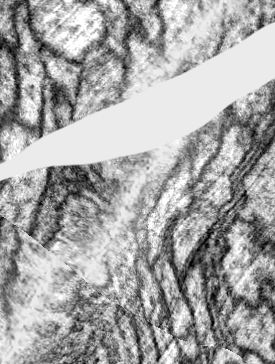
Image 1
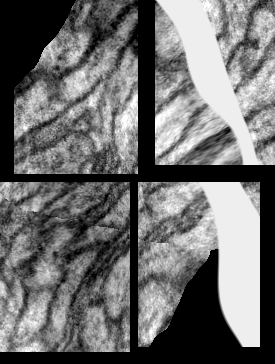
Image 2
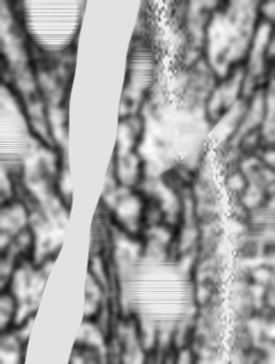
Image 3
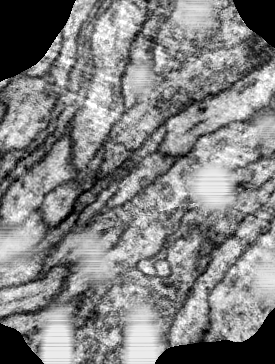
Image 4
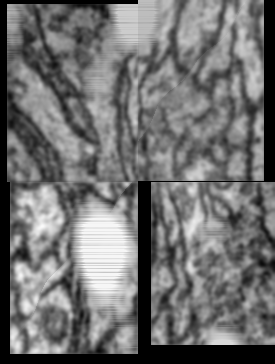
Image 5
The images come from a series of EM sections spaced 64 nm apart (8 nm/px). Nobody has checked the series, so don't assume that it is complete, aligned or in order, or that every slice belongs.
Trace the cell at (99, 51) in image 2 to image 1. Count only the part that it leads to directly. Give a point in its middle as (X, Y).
(30, 79)

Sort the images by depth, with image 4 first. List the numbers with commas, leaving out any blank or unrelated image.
4, 5, 3, 1, 2

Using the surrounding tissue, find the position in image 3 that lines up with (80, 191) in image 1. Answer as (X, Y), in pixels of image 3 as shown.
(254, 155)

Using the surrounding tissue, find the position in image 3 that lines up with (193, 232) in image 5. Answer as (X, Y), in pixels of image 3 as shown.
(215, 254)

